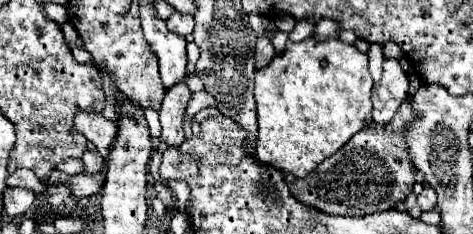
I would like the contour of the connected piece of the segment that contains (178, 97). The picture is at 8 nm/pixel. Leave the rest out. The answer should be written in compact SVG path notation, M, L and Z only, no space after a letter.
M187 74L181 82L173 84L165 98L163 98L163 104L161 104L161 110L159 110L159 116L161 116L161 126L163 126L163 142L167 142L169 146L181 146L181 142L185 140L185 134L183 134L183 116L185 116L185 110L187 110L187 104L191 100L191 90L187 86L187 78L191 74Z

